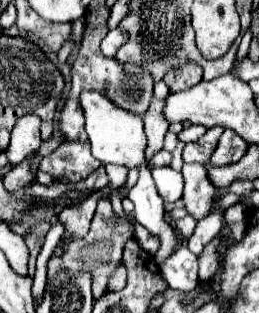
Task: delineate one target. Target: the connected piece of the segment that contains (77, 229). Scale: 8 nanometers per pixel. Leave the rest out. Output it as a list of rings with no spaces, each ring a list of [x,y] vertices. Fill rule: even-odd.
[[[99,189],[97,193],[89,195],[83,203],[79,203],[79,207],[65,207],[61,213],[59,213],[59,221],[63,223],[65,227],[65,233],[61,235],[59,239],[59,245],[55,247],[53,255],[59,255],[59,251],[63,251],[63,245],[71,239],[83,239],[89,231],[89,223],[93,219],[93,213],[95,213],[95,205],[97,201],[107,195],[109,189]]]

